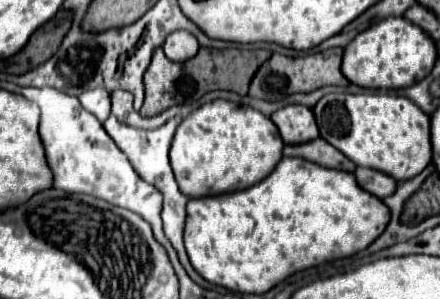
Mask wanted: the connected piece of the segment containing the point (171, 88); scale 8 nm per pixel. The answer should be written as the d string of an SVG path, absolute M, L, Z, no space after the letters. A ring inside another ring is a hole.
M156 49L152 57L152 65L144 73L144 87L146 87L146 99L140 109L142 117L154 117L162 111L182 105L182 103L194 103L208 91L234 91L238 95L248 93L248 85L256 73L256 69L270 57L268 51L244 51L244 49L200 49L196 57L184 63L172 63L166 59L162 49Z

